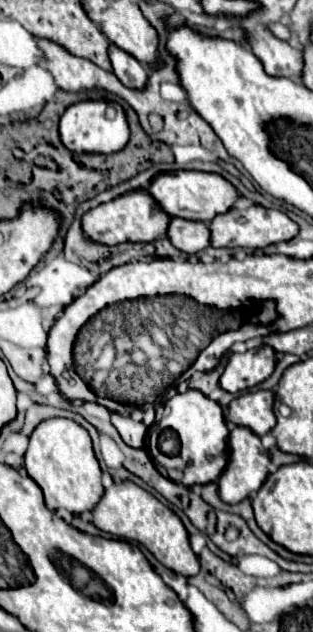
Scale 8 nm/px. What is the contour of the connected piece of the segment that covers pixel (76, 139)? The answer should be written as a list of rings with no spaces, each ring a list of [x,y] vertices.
[[[87,99],[67,107],[59,123],[61,141],[69,151],[77,153],[115,153],[121,151],[129,141],[129,123],[119,103],[107,99]]]

